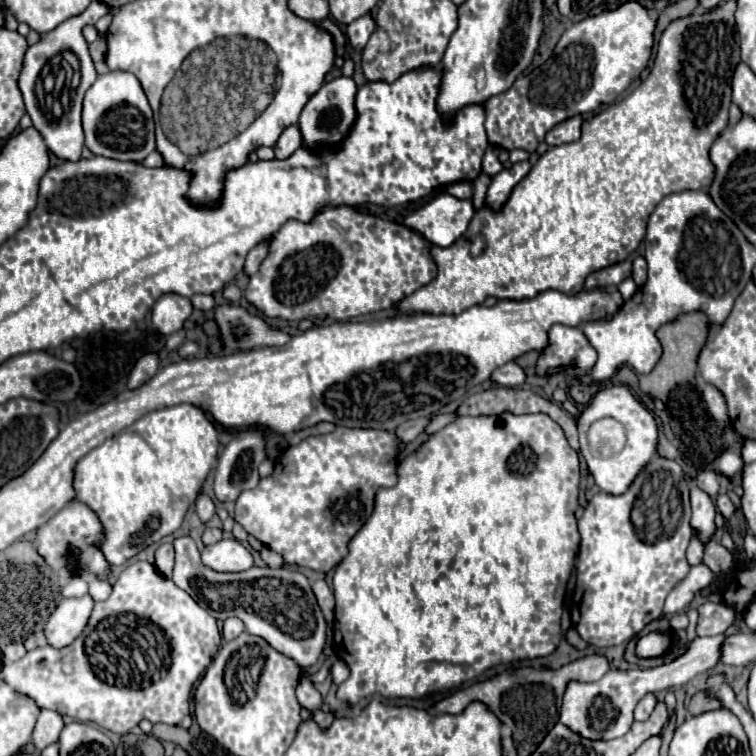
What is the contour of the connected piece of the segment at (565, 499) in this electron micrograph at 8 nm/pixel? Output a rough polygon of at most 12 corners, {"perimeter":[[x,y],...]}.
{"perimeter":[[458,417],[334,571],[336,699],[560,641],[580,461]]}

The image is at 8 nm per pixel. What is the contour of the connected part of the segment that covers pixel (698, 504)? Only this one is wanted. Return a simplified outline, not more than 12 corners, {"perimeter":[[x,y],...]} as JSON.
{"perimeter":[[690,487],[692,527],[706,543],[714,533],[714,501]]}

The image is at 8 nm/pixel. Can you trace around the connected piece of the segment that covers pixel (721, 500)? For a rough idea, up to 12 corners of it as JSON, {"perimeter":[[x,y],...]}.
{"perimeter":[[718,495],[716,505],[724,519],[730,519],[734,505],[728,495]]}

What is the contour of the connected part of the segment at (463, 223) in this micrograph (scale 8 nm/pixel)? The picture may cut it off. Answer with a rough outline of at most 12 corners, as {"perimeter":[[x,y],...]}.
{"perimeter":[[440,193],[404,225],[438,247],[468,229],[472,201]]}

